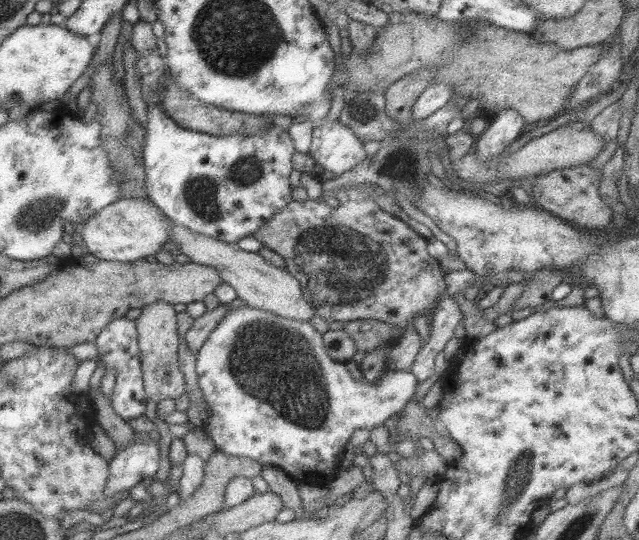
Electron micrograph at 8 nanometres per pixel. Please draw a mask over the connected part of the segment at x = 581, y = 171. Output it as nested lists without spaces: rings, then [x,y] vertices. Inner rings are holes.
[[[586,164],[569,166],[560,171],[546,171],[535,176],[532,184],[532,196],[543,210],[553,214],[578,228],[603,228],[612,220],[609,203],[598,194],[601,171]]]

